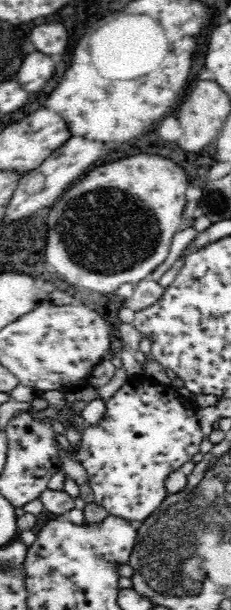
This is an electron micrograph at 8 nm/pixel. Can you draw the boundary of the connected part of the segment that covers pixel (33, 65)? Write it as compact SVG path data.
M34 51L24 59L18 79L26 91L36 93L52 79L54 73L56 73L56 61L50 55Z

